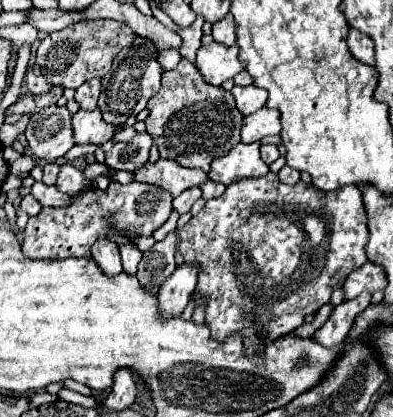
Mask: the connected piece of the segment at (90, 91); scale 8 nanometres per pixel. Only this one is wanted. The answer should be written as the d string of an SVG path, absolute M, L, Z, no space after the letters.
M92 78L90 82L84 82L84 84L76 90L74 100L78 100L80 108L84 108L84 110L94 110L94 108L98 108L98 104L96 104L98 94L100 94L100 80L98 80L98 78Z

